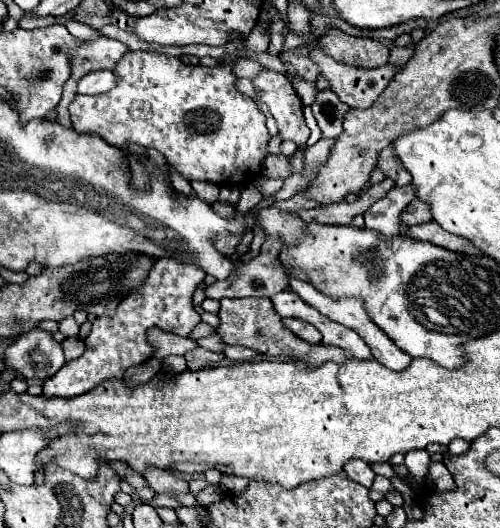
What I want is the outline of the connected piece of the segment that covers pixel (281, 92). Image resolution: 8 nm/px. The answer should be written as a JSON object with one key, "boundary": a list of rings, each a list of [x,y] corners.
{"boundary":[[[262,69],[252,81],[278,123],[278,135],[282,139],[294,141],[296,145],[306,145],[310,129],[304,123],[302,101],[298,99],[290,81],[284,75],[270,69]]]}

